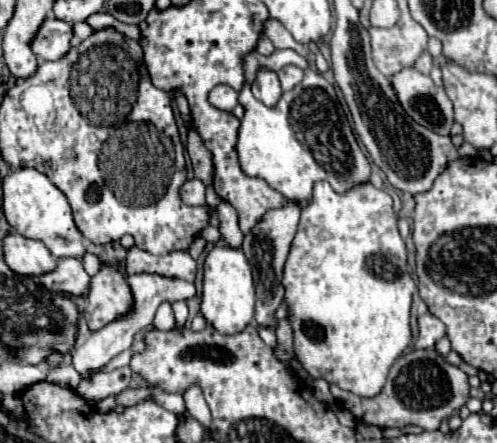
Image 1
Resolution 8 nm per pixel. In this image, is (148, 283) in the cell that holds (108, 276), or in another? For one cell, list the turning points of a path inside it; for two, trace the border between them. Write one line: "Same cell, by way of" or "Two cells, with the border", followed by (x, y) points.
Two cells, with the border (118, 318), (120, 316), (126, 315), (126, 312), (129, 312), (130, 308), (133, 307), (133, 296), (130, 292), (129, 284), (126, 282), (127, 275)

